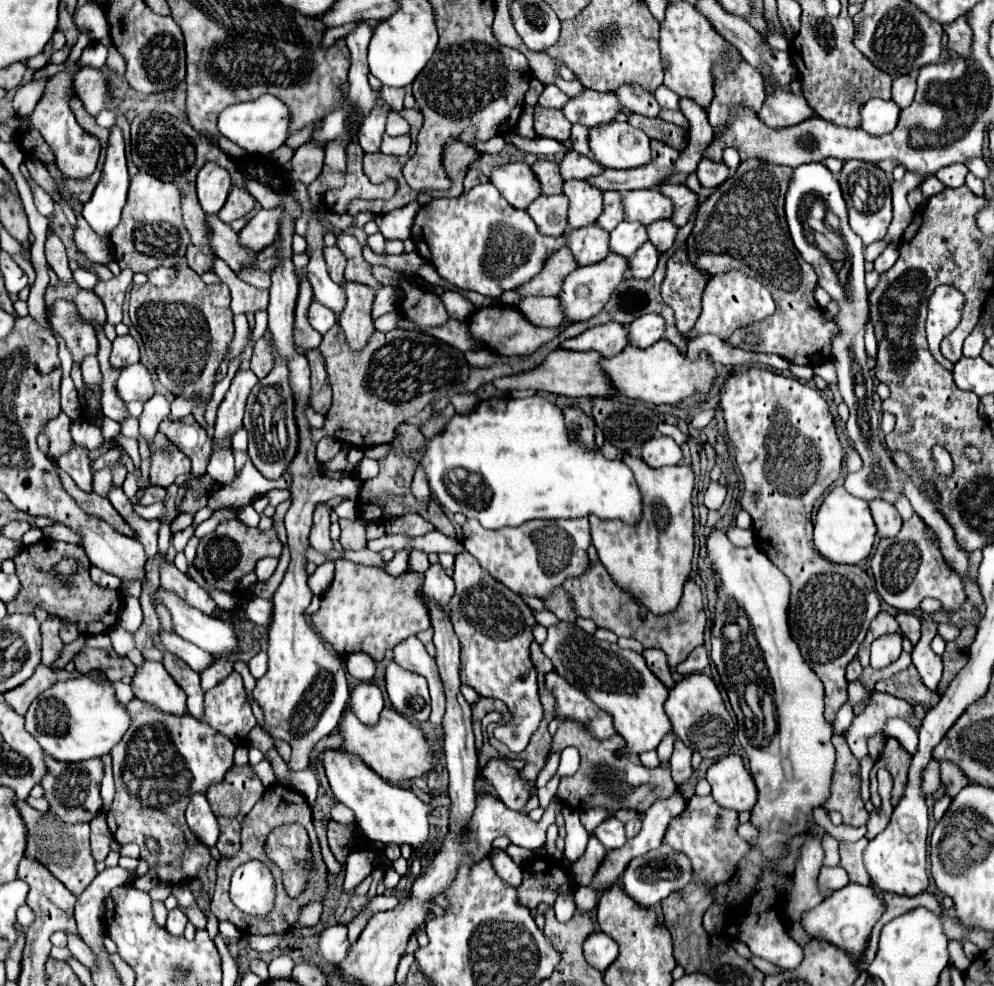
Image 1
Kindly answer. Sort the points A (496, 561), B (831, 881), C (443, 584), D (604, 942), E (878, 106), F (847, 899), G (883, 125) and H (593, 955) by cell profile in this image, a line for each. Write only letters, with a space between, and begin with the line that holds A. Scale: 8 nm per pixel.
A
B
C
D H
E G
F

